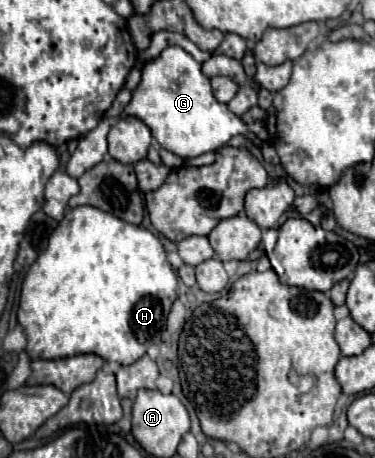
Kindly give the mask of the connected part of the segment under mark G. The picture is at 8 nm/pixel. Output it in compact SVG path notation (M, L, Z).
M168 46L158 58L148 60L142 66L140 84L132 90L132 98L126 106L126 114L140 118L160 142L162 148L174 152L176 156L188 160L206 152L214 152L236 134L249 132L267 141L270 136L264 123L257 121L244 124L236 114L220 104L210 88L210 80L202 74L200 62L192 58L182 46Z

